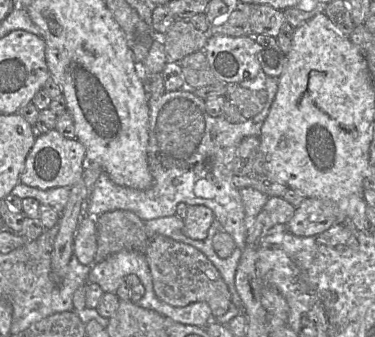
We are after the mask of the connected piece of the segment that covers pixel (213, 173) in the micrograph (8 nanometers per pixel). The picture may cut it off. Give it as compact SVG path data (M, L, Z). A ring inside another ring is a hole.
M266 78L267 101L263 109L253 118L240 123L230 123L224 116L212 117L206 111L205 101L196 96L188 87L177 91L165 92L160 97L149 96L149 143L147 157L149 169L153 178L152 185L146 190L139 190L115 184L103 172L90 194L87 208L88 217L97 219L101 214L114 210L129 210L141 220L149 221L176 214L179 203L187 205L204 205L212 210L215 219L223 230L230 234L236 247L242 250L246 244L247 226L246 217L255 219L263 211L268 196L262 192L246 187L237 189L233 182L233 166L236 150L240 142L248 136L260 137L261 127L266 119L278 89L278 79Z

